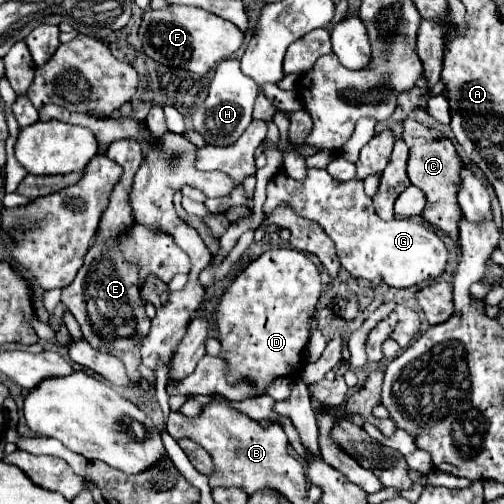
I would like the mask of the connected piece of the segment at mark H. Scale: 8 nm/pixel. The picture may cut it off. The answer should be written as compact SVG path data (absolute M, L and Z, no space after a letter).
M224 59L216 67L206 101L192 113L194 131L198 131L204 137L204 141L214 147L228 147L230 143L236 143L236 139L246 131L246 127L252 121L252 107L256 101L256 93L258 85L240 71L240 61Z

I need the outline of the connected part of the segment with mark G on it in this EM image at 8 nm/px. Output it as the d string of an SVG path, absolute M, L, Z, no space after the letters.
M308 167L306 179L294 181L280 169L268 183L264 213L270 217L280 205L290 205L296 215L316 221L334 241L342 267L358 279L374 281L380 277L392 287L406 289L438 279L446 271L448 249L436 231L412 219L380 219L372 207L372 199L364 193L358 179L342 183L330 177L326 169Z

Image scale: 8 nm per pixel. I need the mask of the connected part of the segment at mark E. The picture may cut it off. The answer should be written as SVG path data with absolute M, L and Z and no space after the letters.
M120 139L108 147L108 157L124 169L124 175L110 195L110 205L102 215L94 247L88 251L84 265L78 271L76 279L62 291L62 303L76 317L84 333L84 339L94 349L106 351L118 357L126 367L128 377L136 385L140 381L140 371L138 371L140 343L148 335L150 319L144 313L144 301L140 297L138 269L124 261L118 249L118 239L120 239L120 233L124 233L132 225L132 207L128 203L128 195L132 189L132 179L142 165L140 141L142 139Z

